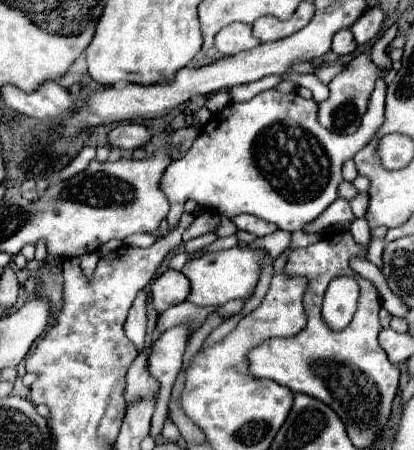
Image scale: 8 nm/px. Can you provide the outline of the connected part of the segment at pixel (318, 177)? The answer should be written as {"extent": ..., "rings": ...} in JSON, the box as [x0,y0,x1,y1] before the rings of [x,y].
{"extent":[161,78,385,230],"rings":[[[383,78],[377,80],[375,90],[369,100],[369,108],[361,120],[361,126],[351,136],[339,136],[329,132],[317,122],[317,104],[315,100],[305,100],[297,92],[279,92],[265,90],[251,98],[249,102],[231,102],[221,112],[215,112],[211,120],[203,126],[201,134],[195,138],[189,152],[171,162],[163,174],[161,190],[167,194],[171,202],[171,210],[167,216],[169,228],[173,230],[181,218],[183,204],[187,200],[195,200],[201,206],[207,206],[211,212],[219,212],[227,218],[237,214],[253,214],[267,222],[277,224],[281,230],[301,230],[305,224],[313,222],[329,204],[339,198],[339,184],[343,182],[341,168],[343,162],[353,158],[379,130],[383,124],[383,108],[385,108],[385,88]]]}

